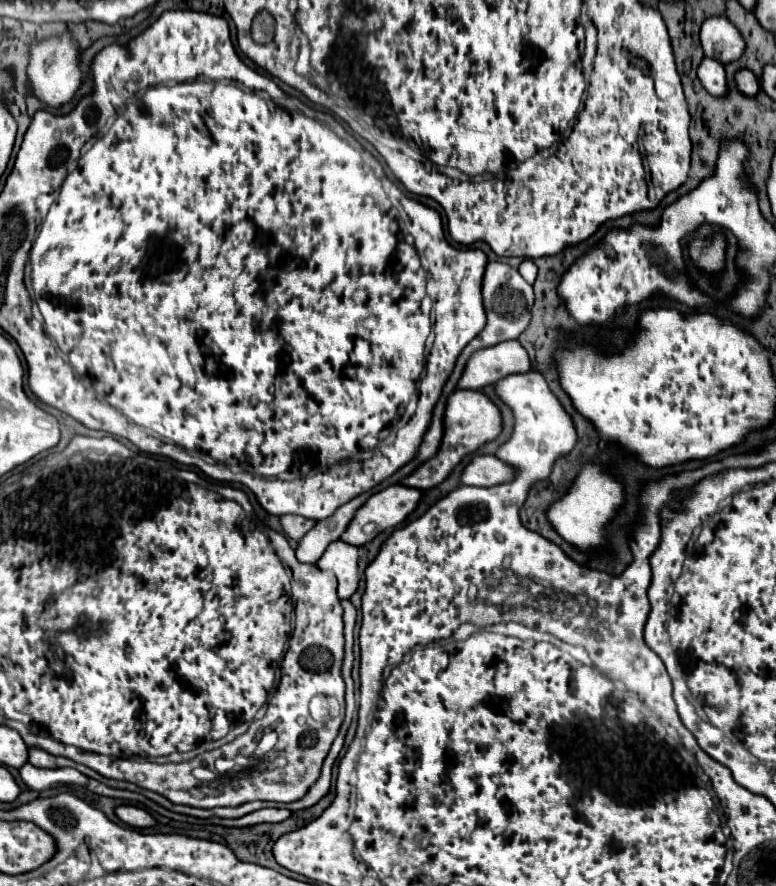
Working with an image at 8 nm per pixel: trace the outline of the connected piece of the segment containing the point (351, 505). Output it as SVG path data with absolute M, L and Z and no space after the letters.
M372 491L362 493L360 497L342 505L332 517L328 517L324 521L318 521L314 525L314 529L310 529L304 535L304 539L300 539L300 543L298 543L296 557L300 559L300 563L312 563L314 565L324 555L328 545L340 539L340 535L346 531L346 527L354 519L354 513L366 503L366 499L370 495L372 495Z

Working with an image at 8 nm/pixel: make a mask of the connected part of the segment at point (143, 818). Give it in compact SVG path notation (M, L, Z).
M120 805L116 809L116 815L118 815L120 821L124 821L126 825L136 827L136 829L148 829L148 827L156 825L154 817L146 809L140 809L140 807L134 807L134 805Z

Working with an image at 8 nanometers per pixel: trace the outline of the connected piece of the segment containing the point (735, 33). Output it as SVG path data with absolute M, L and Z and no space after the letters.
M710 17L702 23L700 41L706 57L720 63L738 61L746 51L746 41L740 31L728 21L728 17Z

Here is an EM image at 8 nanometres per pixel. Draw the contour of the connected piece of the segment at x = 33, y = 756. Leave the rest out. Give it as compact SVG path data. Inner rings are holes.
M30 749L30 757L28 761L34 765L34 767L40 767L40 769L56 769L56 767L74 767L74 761L66 759L66 757L54 757L50 753L44 753L40 749Z

